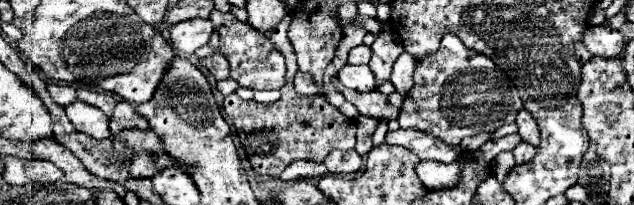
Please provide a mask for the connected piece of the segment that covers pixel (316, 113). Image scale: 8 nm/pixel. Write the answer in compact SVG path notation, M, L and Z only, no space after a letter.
M286 16L284 22L278 24L278 28L272 32L270 40L272 44L284 54L286 58L286 84L280 88L282 98L274 104L258 104L256 100L242 100L234 94L224 98L224 112L232 118L232 124L240 136L240 142L246 150L246 156L256 170L256 174L262 176L278 176L292 160L312 160L322 162L328 152L332 150L352 150L356 144L356 122L348 120L344 114L340 114L336 108L332 108L324 98L320 96L302 96L294 92L292 80L298 72L296 56L292 50L292 44L286 36L290 24L290 16Z

